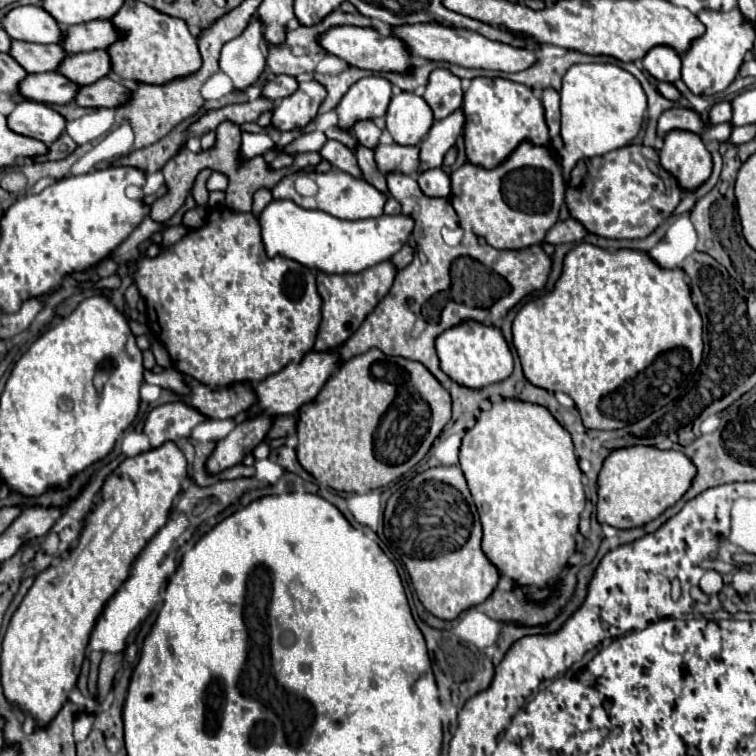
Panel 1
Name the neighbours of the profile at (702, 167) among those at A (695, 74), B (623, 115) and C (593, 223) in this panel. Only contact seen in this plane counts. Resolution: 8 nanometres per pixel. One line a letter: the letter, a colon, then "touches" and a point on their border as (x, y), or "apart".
A: apart
B: apart
C: touches (670, 173)

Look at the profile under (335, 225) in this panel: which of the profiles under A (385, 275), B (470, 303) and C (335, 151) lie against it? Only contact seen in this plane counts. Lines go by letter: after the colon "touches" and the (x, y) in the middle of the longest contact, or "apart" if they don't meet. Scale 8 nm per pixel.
A: touches (351, 272)
B: touches (414, 224)
C: apart

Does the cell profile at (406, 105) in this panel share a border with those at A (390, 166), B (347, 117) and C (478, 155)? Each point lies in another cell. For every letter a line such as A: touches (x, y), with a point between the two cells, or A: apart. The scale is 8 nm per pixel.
A: touches (398, 142)
B: touches (387, 106)
C: apart

